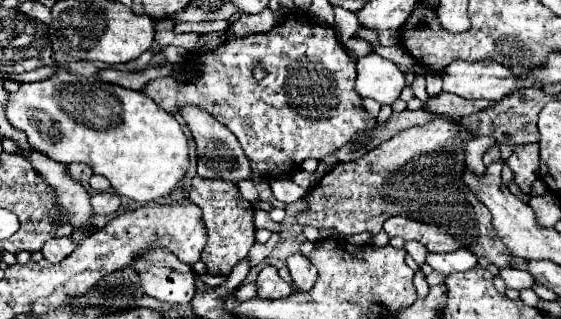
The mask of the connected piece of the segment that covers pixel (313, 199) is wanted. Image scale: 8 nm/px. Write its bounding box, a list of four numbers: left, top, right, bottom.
[297,118,511,268]

